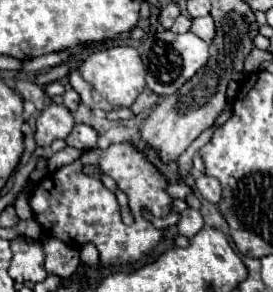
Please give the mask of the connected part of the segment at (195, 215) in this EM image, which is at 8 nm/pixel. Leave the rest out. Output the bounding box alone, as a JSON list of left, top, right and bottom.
[178,209,204,237]

